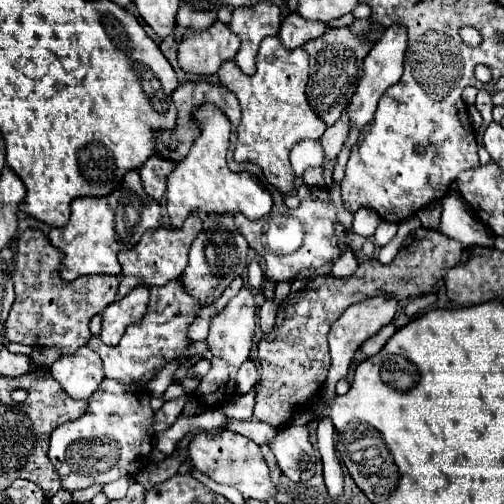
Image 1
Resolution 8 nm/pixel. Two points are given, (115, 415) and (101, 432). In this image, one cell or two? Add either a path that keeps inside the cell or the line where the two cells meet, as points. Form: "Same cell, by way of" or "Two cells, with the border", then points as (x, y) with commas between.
Same cell, by way of (113, 428)

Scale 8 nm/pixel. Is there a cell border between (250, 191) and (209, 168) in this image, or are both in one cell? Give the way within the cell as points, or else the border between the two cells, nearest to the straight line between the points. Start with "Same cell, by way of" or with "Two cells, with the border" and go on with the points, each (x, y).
Same cell, by way of (229, 180)

